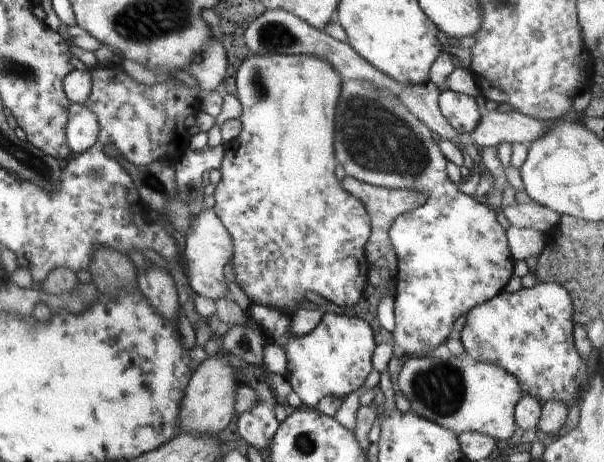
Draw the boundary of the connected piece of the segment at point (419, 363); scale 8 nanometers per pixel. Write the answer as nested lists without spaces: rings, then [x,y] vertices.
[[[467,353],[451,355],[446,362],[429,356],[405,358],[398,383],[413,412],[456,435],[471,431],[505,442],[517,429],[514,408],[522,390],[517,379],[499,365],[475,360]]]

